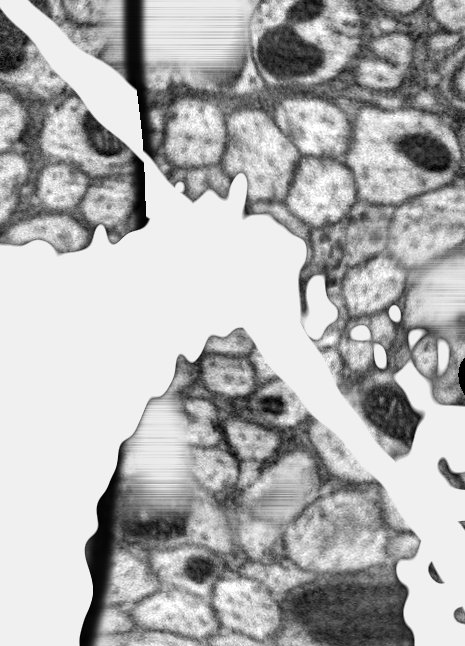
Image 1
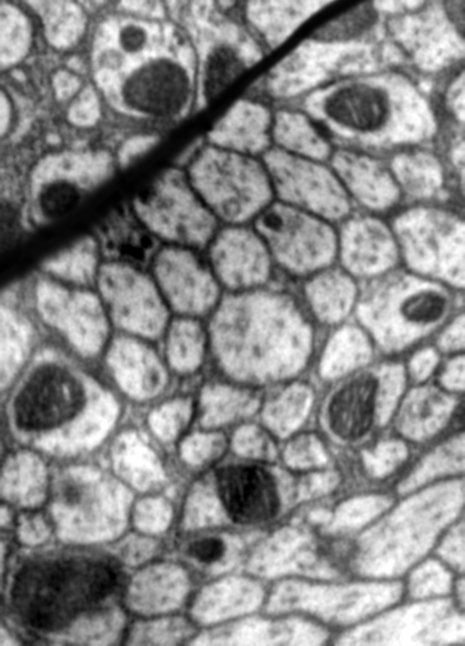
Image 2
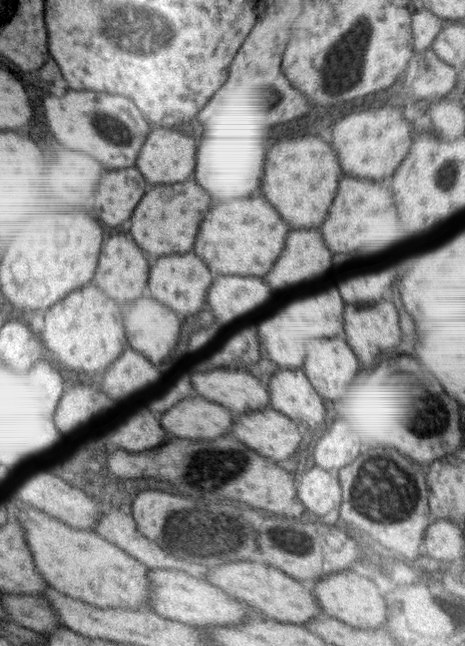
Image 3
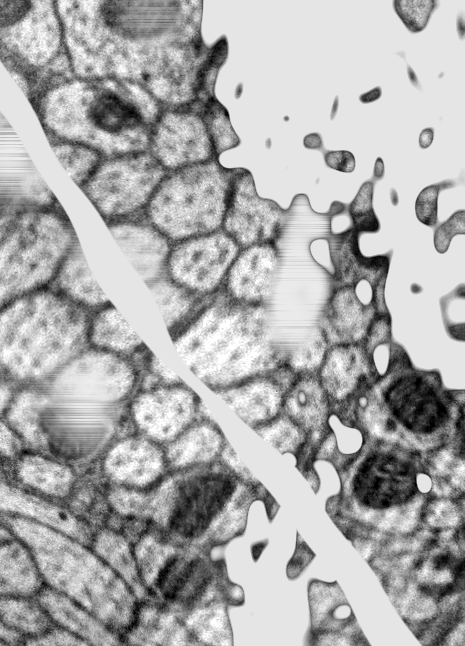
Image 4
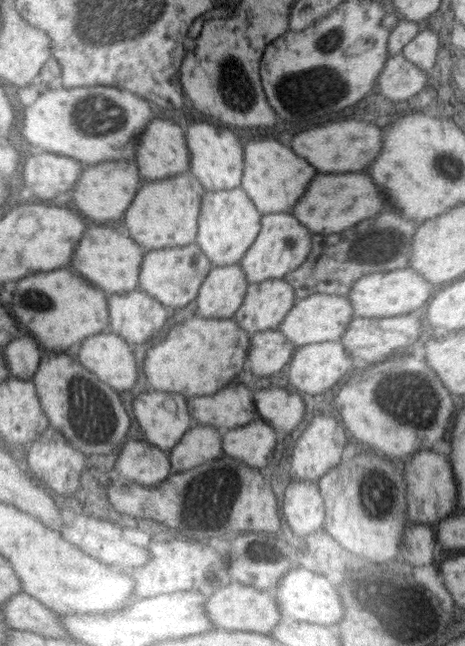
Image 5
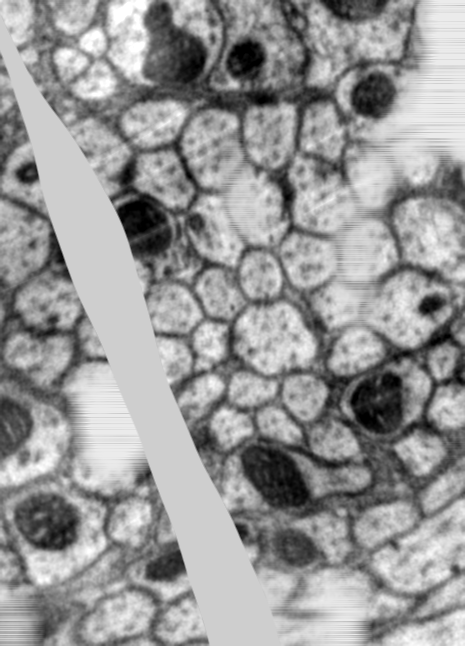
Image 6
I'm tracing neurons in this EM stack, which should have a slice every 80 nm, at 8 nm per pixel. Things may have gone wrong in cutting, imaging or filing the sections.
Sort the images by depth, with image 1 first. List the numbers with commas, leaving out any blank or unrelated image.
1, 2, 5, 6, 4, 3

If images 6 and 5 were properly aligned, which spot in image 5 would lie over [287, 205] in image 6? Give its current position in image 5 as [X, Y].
[203, 222]

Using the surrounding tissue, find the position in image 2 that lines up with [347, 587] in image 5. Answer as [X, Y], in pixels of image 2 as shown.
[105, 575]

